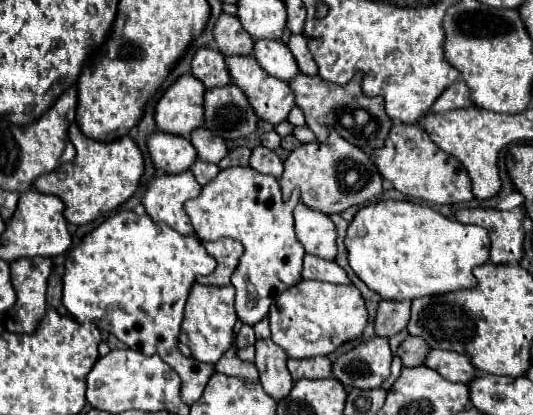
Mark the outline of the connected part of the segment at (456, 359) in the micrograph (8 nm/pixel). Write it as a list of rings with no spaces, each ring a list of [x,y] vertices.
[[[432,350],[428,352],[424,364],[450,382],[468,384],[478,374],[476,366],[472,366],[472,360],[466,354],[456,354],[452,350]]]

